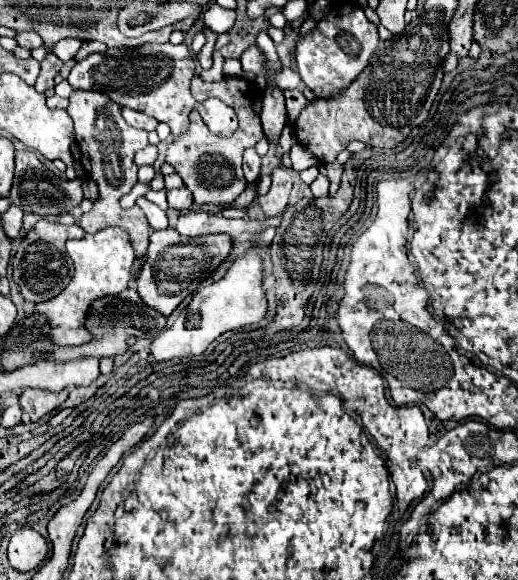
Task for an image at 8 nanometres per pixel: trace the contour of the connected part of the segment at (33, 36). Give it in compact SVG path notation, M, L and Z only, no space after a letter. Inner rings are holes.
M20 32L20 34L16 34L16 42L18 42L18 46L32 50L34 46L42 44L42 38L36 32Z

